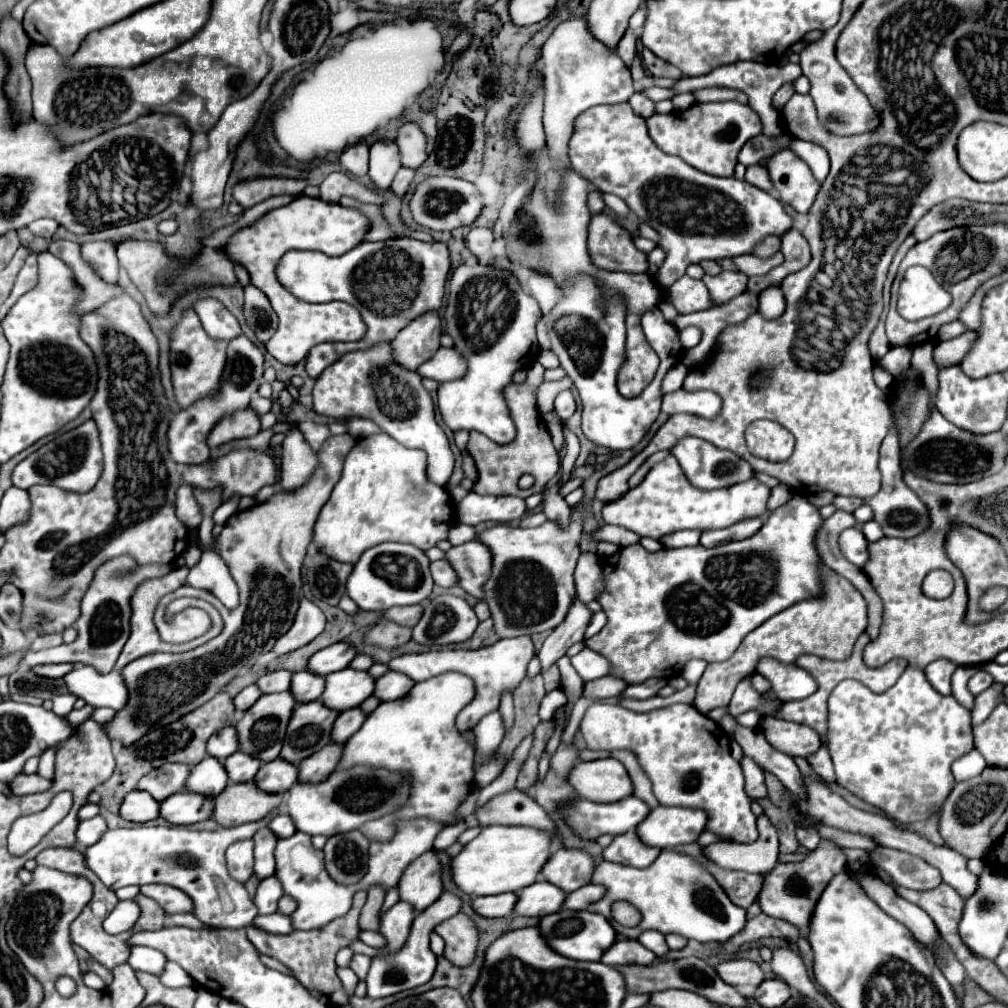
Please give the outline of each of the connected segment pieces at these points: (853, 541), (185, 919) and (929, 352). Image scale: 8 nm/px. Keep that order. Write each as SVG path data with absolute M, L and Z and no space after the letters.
M859 527L845 529L839 537L839 545L843 555L857 567L863 567L869 561L869 549L867 549L867 539Z
M173 913L173 915L169 915L169 919L171 919L171 923L173 923L173 925L187 925L187 927L193 929L209 927L201 921L197 921L197 919L195 919L195 915L191 915L191 913Z
M927 342L913 347L911 367L923 375L923 383L931 397L937 393L937 365L933 361L934 344Z

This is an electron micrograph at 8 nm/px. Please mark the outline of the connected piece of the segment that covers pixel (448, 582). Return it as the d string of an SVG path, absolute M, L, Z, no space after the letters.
M439 559L439 561L431 563L431 575L433 575L435 585L441 585L441 587L457 585L457 573L453 571L453 567L447 559Z

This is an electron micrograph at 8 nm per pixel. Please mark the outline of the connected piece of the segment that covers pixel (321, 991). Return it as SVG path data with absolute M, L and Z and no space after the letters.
M357 891L353 895L353 905L349 909L349 913L341 919L333 919L333 923L327 923L325 927L313 929L313 931L293 931L289 935L269 935L269 931L261 931L259 927L245 927L249 941L257 947L259 953L269 955L279 959L283 965L287 965L289 969L293 969L297 981L301 981L309 993L313 993L315 997L329 997L337 987L339 987L339 977L335 973L335 955L341 947L347 947L349 943L359 939L359 911L365 905L367 893L365 891Z

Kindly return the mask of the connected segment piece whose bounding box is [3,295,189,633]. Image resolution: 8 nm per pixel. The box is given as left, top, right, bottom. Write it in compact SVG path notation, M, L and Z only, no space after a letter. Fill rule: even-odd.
M119 295L97 311L85 313L81 319L81 339L93 349L99 363L99 383L91 401L91 411L101 439L103 475L89 493L73 493L53 485L31 487L31 519L25 525L13 527L5 533L7 545L13 545L13 571L7 563L3 575L9 575L9 583L17 585L23 593L23 631L35 629L39 633L61 633L71 623L75 623L79 617L77 607L85 595L85 589L89 587L89 581L93 579L93 569L97 569L107 559L127 553L135 557L139 565L171 563L171 557L175 561L189 543L189 531L175 515L175 497L181 483L181 473L169 455L165 439L165 431L169 429L169 419L173 413L161 385L159 343L147 319L143 317L139 303L135 303L129 295ZM125 455L129 455L131 461L127 461ZM37 585L39 591L33 591ZM71 591L75 593L73 599L67 597Z

